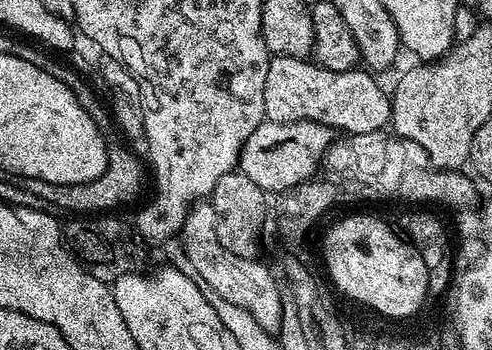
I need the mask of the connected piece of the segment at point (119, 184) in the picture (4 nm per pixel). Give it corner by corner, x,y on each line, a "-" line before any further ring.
58,61
49,62
48,68
52,75
56,75
56,79
60,79
60,83
64,83
70,88
72,95
76,95
76,99
80,99
80,107
84,107
84,111
88,111
88,115
92,115
92,119
106,144
106,166
104,167
104,175
100,175
100,179
92,179
88,183
53,185
47,181
31,180
29,182
30,189
40,200
50,201
55,206
59,205
61,201
70,201
70,206
65,210
70,215
102,215
107,211
118,211
121,205
136,200
142,193
142,161
130,150
133,148
123,137
118,124
114,122
114,114
108,108
107,102
105,105
98,98
97,91
88,82
78,78
76,70
69,69
68,66
61,65

